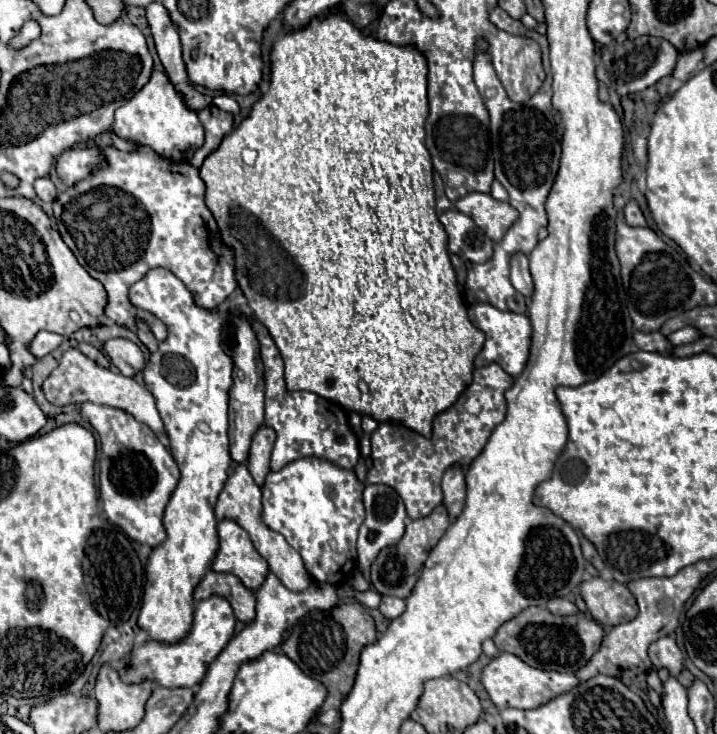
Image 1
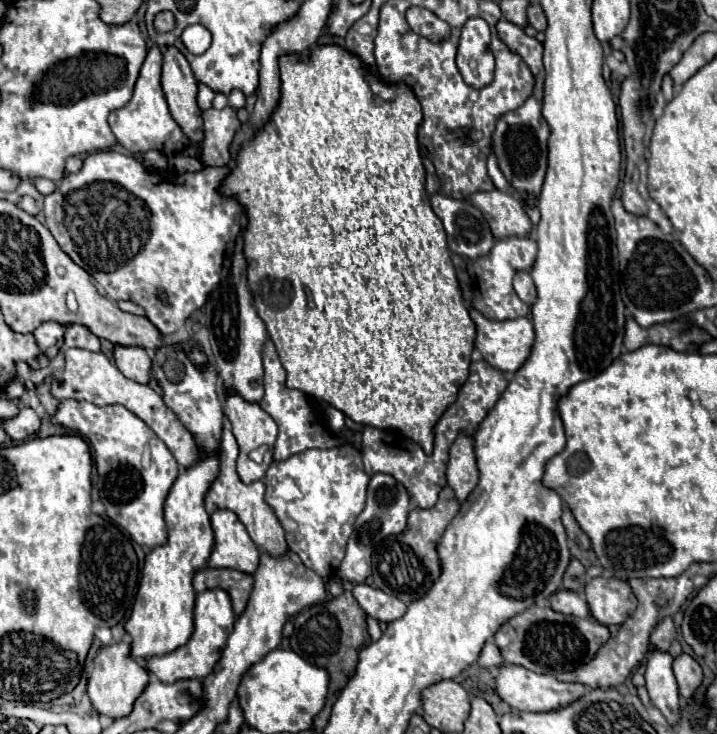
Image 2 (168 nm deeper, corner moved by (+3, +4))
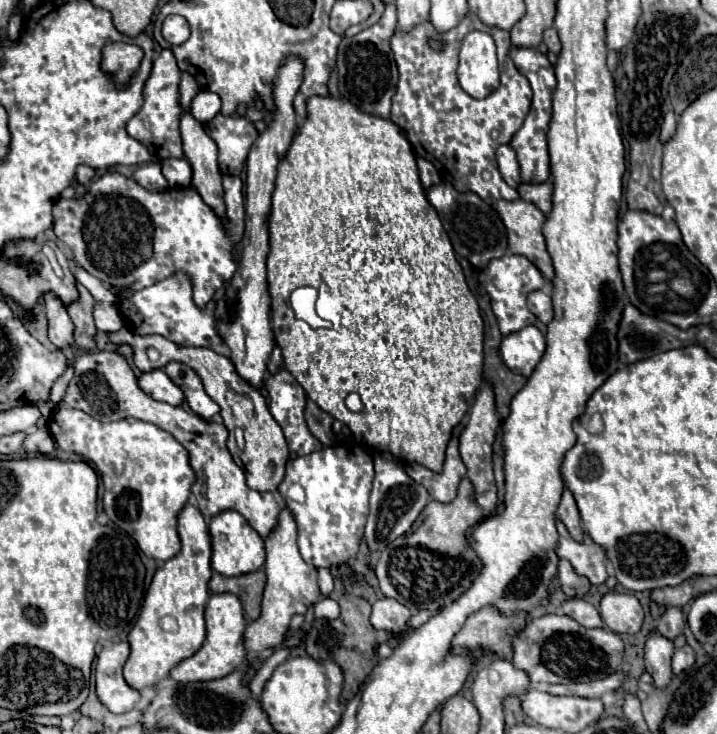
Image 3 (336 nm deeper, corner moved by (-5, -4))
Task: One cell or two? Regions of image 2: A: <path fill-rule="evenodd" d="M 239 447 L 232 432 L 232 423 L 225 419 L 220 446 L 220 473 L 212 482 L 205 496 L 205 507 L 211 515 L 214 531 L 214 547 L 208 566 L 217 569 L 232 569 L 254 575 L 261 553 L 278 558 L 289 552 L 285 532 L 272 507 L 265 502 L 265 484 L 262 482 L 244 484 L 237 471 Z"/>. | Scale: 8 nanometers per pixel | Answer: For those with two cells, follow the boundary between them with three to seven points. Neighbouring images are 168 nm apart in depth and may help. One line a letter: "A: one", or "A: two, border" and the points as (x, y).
A: two, border (211, 515), (218, 508), (229, 509), (239, 519), (249, 538), (261, 552)

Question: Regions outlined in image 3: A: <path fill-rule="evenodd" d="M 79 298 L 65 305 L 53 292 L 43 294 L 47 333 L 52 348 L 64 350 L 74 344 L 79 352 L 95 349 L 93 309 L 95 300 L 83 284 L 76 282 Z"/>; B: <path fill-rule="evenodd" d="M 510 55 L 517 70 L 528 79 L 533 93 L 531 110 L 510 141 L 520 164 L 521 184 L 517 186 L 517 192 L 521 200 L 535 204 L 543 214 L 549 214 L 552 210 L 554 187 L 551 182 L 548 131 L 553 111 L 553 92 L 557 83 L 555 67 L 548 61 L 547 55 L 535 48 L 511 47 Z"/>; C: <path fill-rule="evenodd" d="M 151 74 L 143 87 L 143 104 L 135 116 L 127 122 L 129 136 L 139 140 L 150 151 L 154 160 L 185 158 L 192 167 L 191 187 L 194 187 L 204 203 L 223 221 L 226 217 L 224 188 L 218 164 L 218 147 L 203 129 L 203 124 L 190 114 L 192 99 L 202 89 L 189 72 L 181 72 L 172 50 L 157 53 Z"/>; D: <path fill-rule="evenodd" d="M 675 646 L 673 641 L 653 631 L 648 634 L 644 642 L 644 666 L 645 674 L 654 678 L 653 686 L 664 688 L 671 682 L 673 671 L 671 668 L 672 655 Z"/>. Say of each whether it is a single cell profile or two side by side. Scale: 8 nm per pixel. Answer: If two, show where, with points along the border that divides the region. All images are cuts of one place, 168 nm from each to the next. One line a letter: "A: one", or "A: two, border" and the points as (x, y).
A: two, border (66, 305), (65, 310), (74, 327), (74, 343)
B: two, border (550, 179), (539, 183), (521, 183)
C: two, border (183, 73), (180, 77), (178, 88), (179, 103), (182, 109), (179, 131), (183, 156)
D: one

